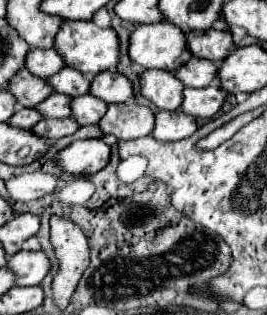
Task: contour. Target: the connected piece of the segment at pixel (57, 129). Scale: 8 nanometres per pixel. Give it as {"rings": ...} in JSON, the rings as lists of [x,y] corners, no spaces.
{"rings":[[[64,117],[64,119],[42,119],[32,129],[40,137],[60,139],[60,137],[66,137],[66,135],[76,133],[78,127],[80,125],[74,121],[74,117]]]}

